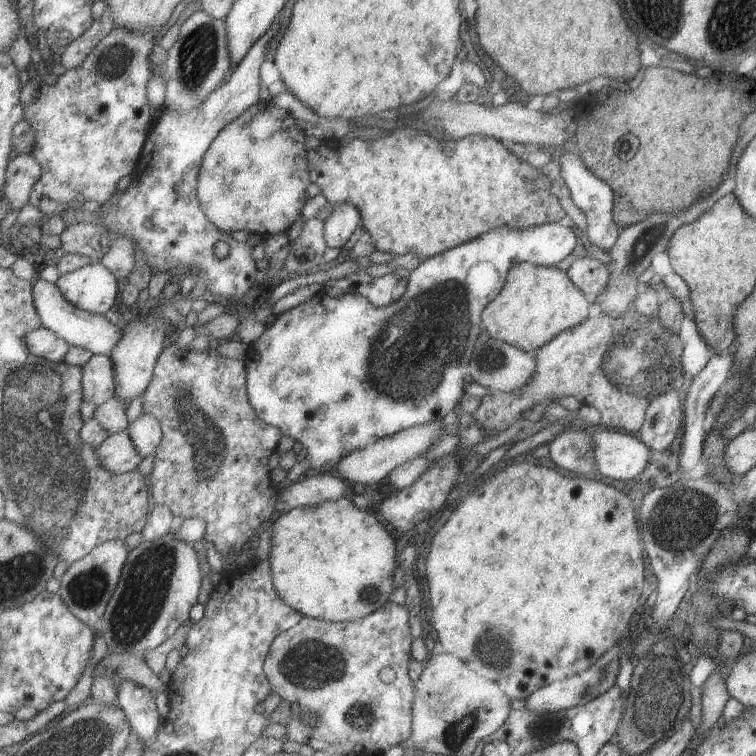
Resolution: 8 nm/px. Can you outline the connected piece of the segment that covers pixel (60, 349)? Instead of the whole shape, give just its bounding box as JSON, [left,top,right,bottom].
[25,326,70,363]

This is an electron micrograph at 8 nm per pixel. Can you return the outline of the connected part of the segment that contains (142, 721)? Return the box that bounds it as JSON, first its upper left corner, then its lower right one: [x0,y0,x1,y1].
[119,677,162,742]

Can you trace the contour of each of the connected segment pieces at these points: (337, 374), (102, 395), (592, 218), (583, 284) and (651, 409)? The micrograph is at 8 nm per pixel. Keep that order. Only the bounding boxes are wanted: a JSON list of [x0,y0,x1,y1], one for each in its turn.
[[244,222,577,473],[83,355,117,407],[560,146,622,254],[567,254,611,297],[637,390,683,452]]

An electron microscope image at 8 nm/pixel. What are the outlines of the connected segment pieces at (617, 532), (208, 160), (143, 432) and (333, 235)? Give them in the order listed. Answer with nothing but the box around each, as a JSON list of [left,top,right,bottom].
[[426,460,645,700],[198,100,313,238],[127,412,163,458],[324,204,363,249]]

